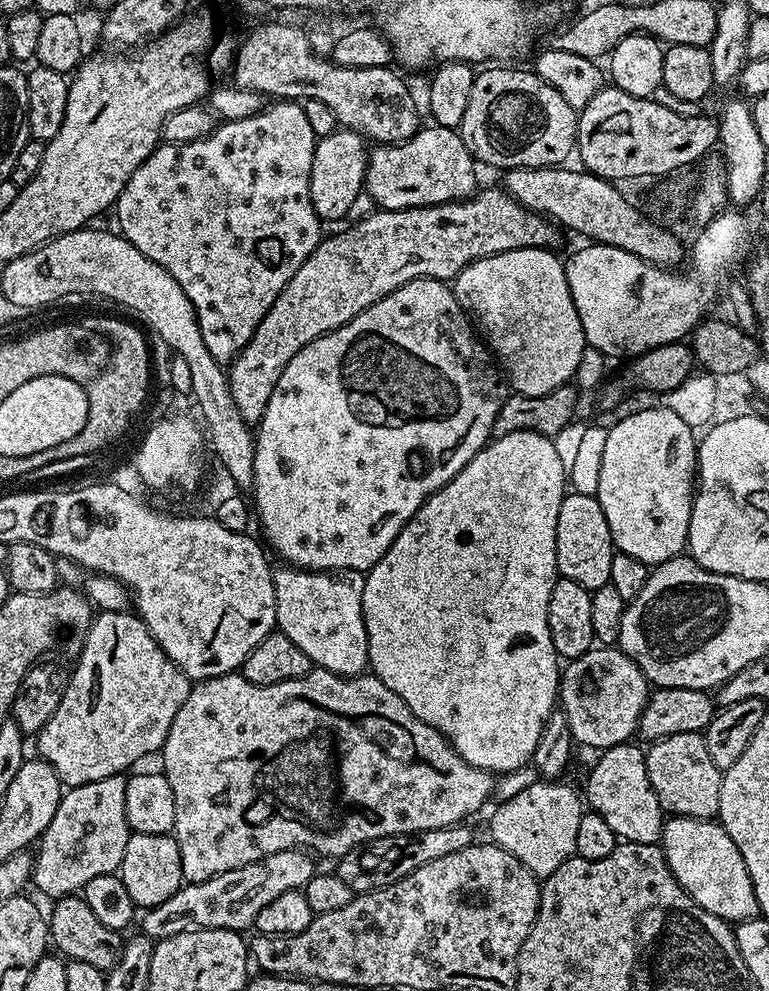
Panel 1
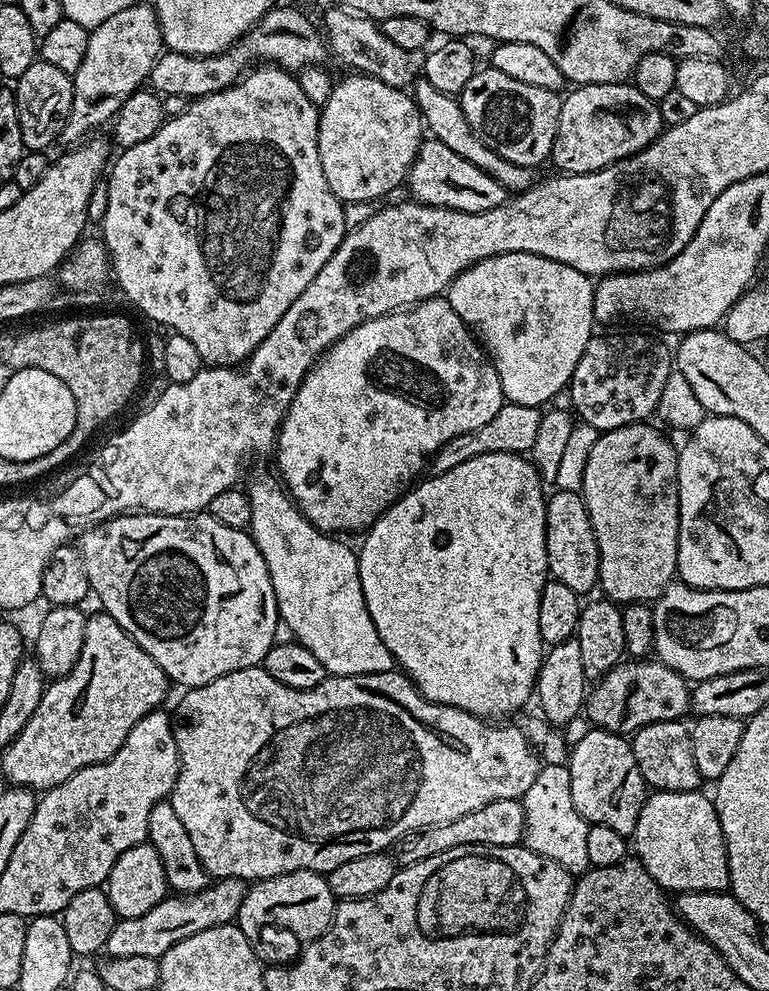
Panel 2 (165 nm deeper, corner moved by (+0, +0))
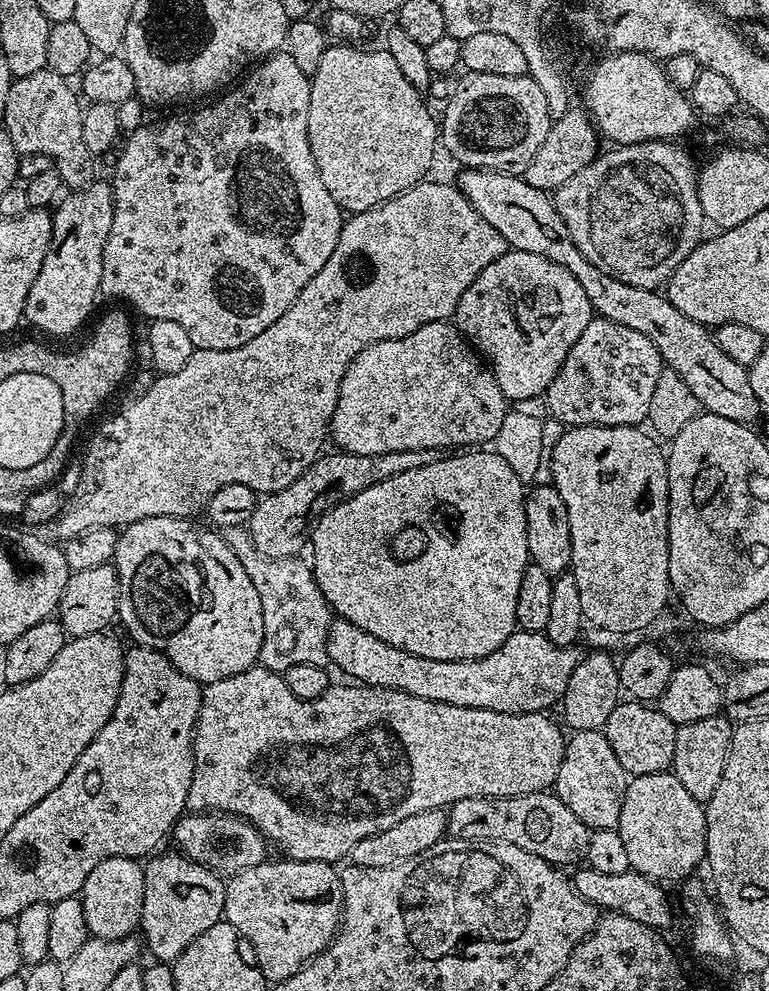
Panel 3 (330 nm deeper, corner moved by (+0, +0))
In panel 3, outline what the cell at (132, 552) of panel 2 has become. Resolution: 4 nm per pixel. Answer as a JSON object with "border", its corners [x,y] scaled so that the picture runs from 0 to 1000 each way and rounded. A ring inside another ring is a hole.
{"border":[[[207,521],[205,523],[185,523],[179,527],[165,530],[151,542],[151,564],[148,572],[156,584],[156,617],[155,629],[161,629],[161,634],[173,642],[178,651],[198,654],[202,658],[212,658],[237,680],[252,684],[261,692],[277,690],[289,684],[299,684],[304,680],[315,680],[322,674],[329,673],[337,667],[337,657],[341,656],[342,646],[342,614],[337,607],[337,599],[330,593],[325,580],[320,579],[319,572],[309,565],[299,550],[291,546],[290,540],[274,532],[264,533],[263,530],[250,530],[248,524],[238,521]]]}

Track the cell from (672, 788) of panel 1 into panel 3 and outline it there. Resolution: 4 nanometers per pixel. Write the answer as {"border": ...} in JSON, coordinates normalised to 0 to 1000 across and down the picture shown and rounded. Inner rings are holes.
{"border":[[[817,704],[801,711],[793,725],[788,725],[783,738],[798,761],[804,761],[804,769],[809,769],[811,778],[823,784],[873,776],[880,734],[871,725],[866,725],[866,720],[858,718],[857,713]]]}

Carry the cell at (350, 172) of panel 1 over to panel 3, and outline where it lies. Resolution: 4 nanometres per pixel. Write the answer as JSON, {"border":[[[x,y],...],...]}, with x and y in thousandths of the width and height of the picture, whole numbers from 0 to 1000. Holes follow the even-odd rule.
{"border":[[[458,42],[428,43],[427,49],[419,54],[417,66],[414,67],[411,74],[403,78],[406,82],[403,87],[403,127],[401,128],[403,151],[408,155],[408,163],[414,168],[414,176],[424,187],[424,192],[429,192],[429,200],[434,200],[434,204],[440,209],[453,216],[493,210],[495,206],[502,205],[507,200],[512,200],[518,196],[523,196],[529,190],[536,190],[546,185],[558,177],[557,169],[560,168],[562,160],[567,157],[567,149],[570,153],[570,121],[568,118],[562,118],[555,103],[546,98],[550,97],[547,90],[537,87],[533,79],[528,79],[528,75],[523,75],[518,63],[512,61],[503,50],[494,49],[493,52],[489,48],[466,47],[471,46],[464,46]]]}

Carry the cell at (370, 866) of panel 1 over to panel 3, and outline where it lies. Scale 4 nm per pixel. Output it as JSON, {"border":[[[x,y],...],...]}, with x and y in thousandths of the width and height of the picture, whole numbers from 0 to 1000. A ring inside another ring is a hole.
{"border":[[[717,798],[691,799],[678,803],[618,803],[601,805],[583,816],[581,843],[590,848],[648,850],[689,858],[710,870],[724,874],[753,873],[763,869],[770,840]]]}

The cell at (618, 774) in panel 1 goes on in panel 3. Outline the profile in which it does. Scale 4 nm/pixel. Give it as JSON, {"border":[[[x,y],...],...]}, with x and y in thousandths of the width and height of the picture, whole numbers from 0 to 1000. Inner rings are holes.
{"border":[[[757,737],[744,739],[733,753],[731,773],[726,773],[726,785],[720,792],[720,802],[767,838],[776,836],[801,836],[806,830],[809,809],[817,796],[819,784],[811,778],[809,769],[804,769],[804,761],[793,753],[784,738]]]}

